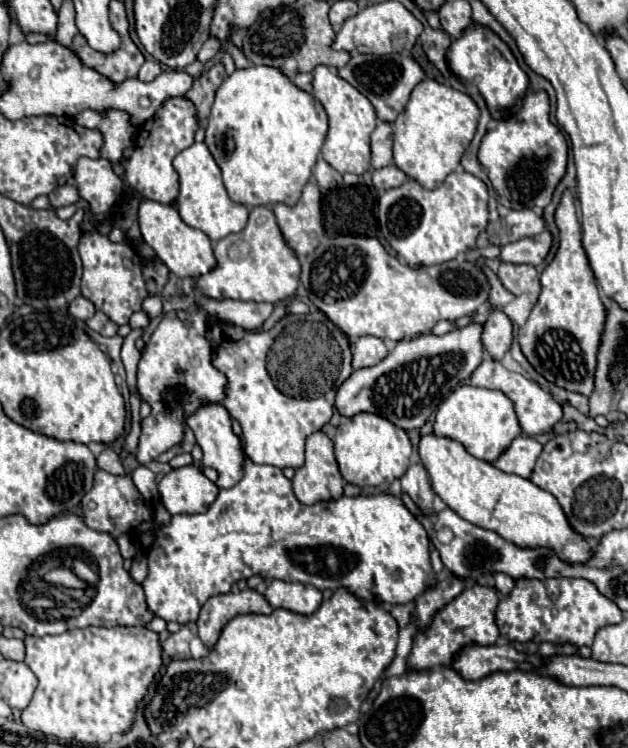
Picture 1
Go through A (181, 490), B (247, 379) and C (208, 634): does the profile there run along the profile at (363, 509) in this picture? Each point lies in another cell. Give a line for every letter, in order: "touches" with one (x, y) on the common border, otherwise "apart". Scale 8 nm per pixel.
A: touches (198, 512)
B: touches (263, 464)
C: touches (207, 600)

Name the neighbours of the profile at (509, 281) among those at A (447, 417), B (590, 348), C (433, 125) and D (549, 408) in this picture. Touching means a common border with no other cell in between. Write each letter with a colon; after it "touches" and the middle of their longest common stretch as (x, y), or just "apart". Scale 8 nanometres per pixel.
A: apart
B: touches (540, 289)
C: apart
D: apart

